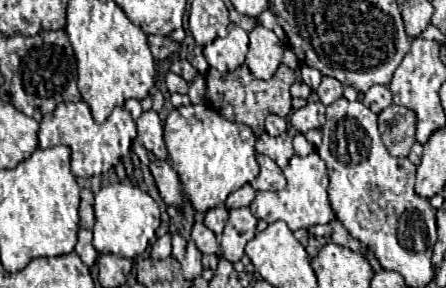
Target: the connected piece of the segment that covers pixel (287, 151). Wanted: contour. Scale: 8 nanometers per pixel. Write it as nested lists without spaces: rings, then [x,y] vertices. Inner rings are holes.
[[[262,132],[256,140],[256,152],[272,158],[280,168],[286,168],[290,158],[294,156],[294,146],[292,138],[288,134],[280,136],[270,136],[268,132]]]

